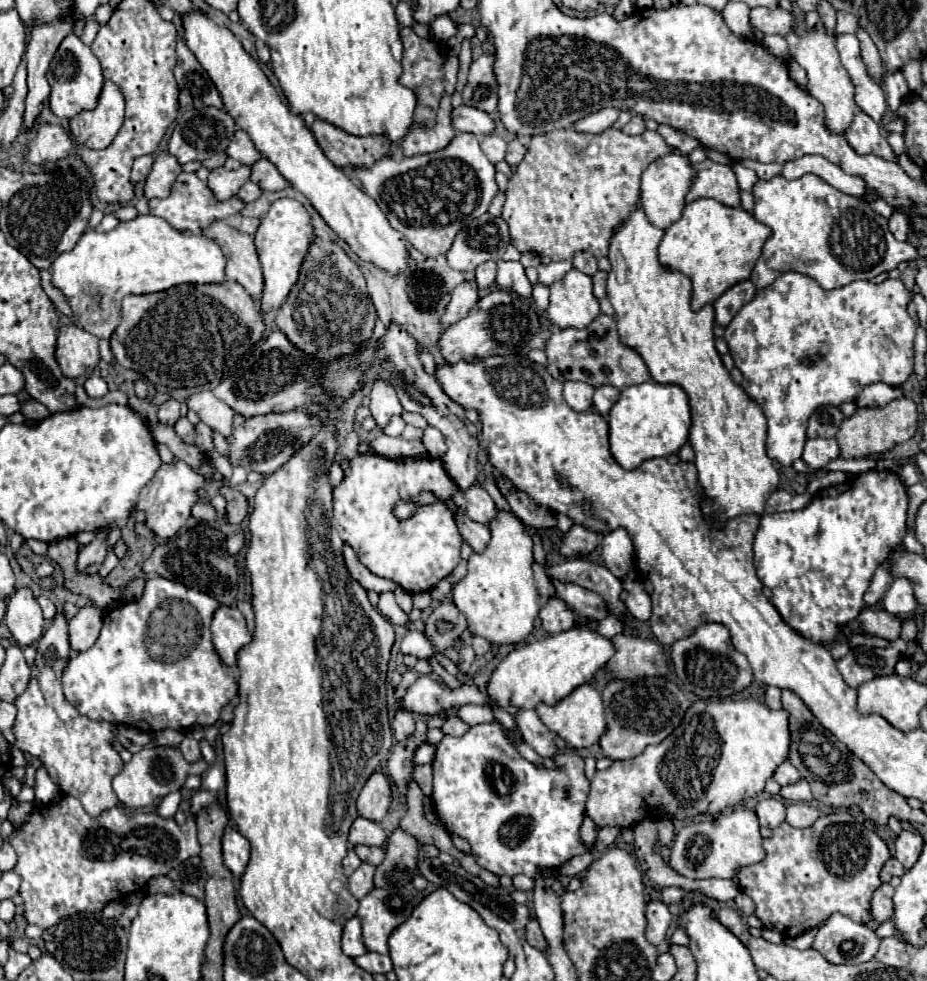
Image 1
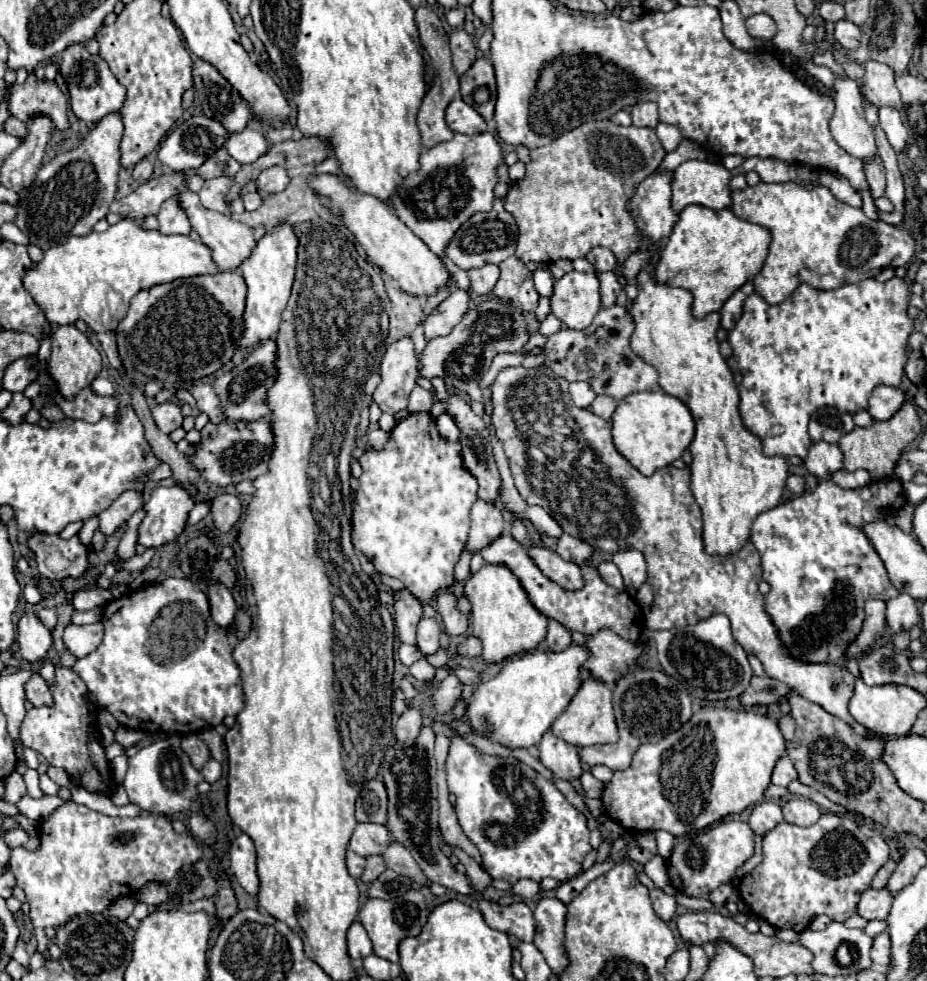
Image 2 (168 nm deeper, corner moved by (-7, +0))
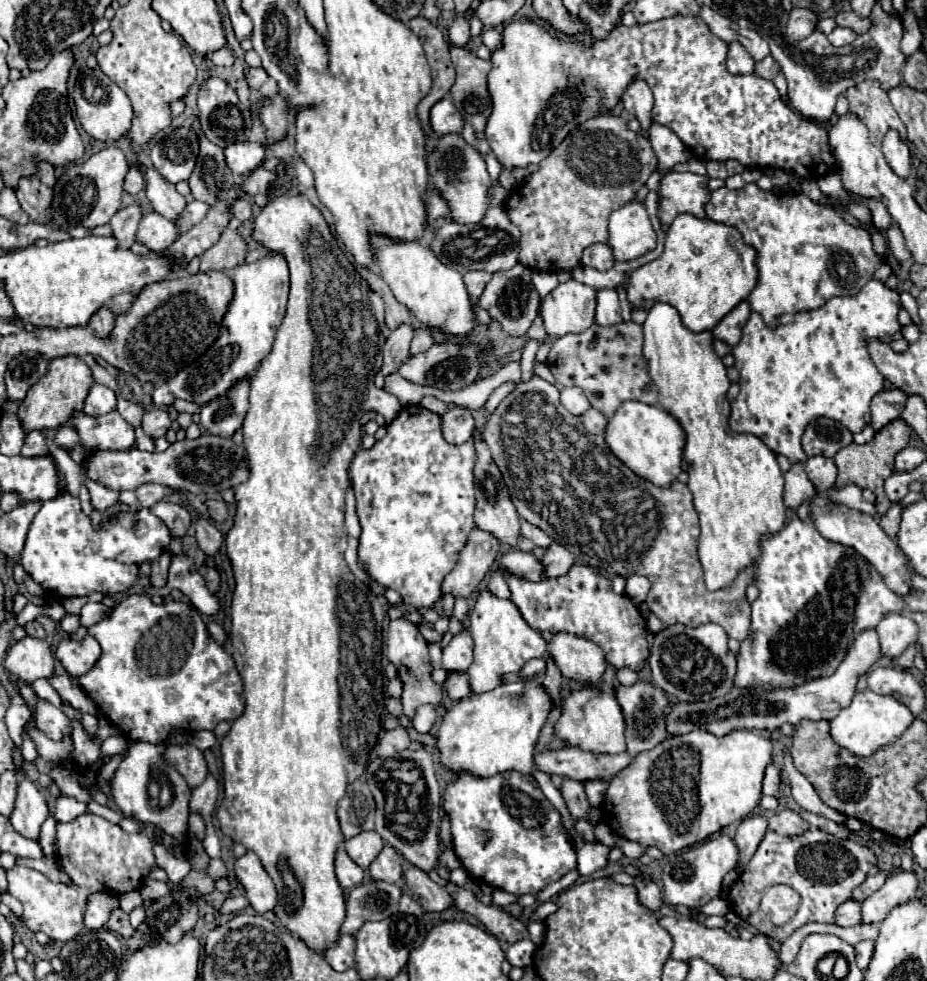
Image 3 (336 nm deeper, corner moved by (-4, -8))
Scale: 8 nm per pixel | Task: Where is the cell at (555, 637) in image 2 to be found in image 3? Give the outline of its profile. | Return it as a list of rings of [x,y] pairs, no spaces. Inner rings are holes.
[[[547,656],[547,672],[545,672],[545,678],[543,678],[541,686],[545,686],[545,692],[549,694],[549,698],[553,698],[555,704],[561,702],[561,680],[563,680],[563,676],[561,676],[559,668]]]

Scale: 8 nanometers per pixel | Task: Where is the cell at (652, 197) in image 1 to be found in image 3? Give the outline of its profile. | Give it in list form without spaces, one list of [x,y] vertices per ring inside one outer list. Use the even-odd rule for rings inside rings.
[[[629,202],[609,216],[609,248],[613,260],[633,260],[657,246],[657,234],[643,204]]]

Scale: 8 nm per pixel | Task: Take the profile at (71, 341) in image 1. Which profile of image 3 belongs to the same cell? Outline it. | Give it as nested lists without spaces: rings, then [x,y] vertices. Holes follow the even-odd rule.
[[[77,356],[55,358],[49,364],[49,374],[29,388],[25,400],[17,408],[17,418],[25,432],[33,430],[55,430],[71,420],[71,416],[83,408],[83,402],[93,386],[91,368]]]

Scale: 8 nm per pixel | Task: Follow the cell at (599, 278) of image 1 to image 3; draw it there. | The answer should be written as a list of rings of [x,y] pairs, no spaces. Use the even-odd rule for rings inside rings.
[[[603,288],[603,290],[597,292],[595,324],[599,324],[599,326],[615,326],[617,322],[623,322],[617,292],[613,288]]]

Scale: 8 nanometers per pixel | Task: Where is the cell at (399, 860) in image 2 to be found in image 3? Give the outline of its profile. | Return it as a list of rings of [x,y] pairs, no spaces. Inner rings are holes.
[[[415,866],[409,868],[405,872],[405,880],[407,880],[409,888],[415,892],[413,896],[417,898],[417,902],[427,912],[443,912],[443,910],[447,910],[447,908],[453,906],[453,900],[445,892],[445,888],[441,888],[439,884],[435,884],[423,870],[417,870]]]

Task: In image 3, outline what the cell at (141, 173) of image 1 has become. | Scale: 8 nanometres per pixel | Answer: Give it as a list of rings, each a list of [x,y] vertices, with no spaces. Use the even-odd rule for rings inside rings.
[[[131,168],[125,176],[125,192],[127,194],[137,194],[145,188],[145,180],[143,180],[143,174],[137,170],[137,168]]]

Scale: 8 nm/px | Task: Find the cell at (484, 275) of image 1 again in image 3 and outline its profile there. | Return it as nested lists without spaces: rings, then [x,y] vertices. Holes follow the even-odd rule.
[[[467,272],[463,276],[463,282],[465,282],[467,292],[469,292],[469,296],[471,296],[473,302],[479,300],[479,296],[485,290],[485,286],[487,286],[489,280],[491,280],[491,274],[489,272]]]

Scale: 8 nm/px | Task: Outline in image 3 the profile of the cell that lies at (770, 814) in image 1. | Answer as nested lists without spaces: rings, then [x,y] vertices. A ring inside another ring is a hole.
[[[749,816],[739,824],[739,828],[735,832],[735,838],[733,838],[733,842],[739,850],[739,860],[737,860],[737,866],[735,866],[735,870],[739,874],[749,864],[749,860],[755,854],[759,842],[763,840],[765,832],[767,832],[767,818],[765,816]]]

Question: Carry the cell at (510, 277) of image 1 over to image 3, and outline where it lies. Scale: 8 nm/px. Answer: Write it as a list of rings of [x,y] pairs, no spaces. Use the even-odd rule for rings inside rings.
[[[517,264],[515,268],[511,268],[507,272],[495,272],[493,274],[493,278],[485,286],[477,306],[487,310],[491,314],[491,318],[497,320],[507,334],[525,336],[529,326],[533,324],[533,320],[537,318],[539,300],[541,300],[541,296],[539,296],[539,292],[535,290],[535,286],[531,282],[531,270],[525,268],[523,264]]]

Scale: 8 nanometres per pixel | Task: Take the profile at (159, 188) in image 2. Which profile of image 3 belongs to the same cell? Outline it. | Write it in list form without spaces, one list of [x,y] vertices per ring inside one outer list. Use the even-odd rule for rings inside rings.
[[[137,204],[133,206],[127,206],[127,208],[121,208],[109,222],[111,230],[113,230],[113,238],[119,240],[119,246],[121,250],[127,250],[133,246],[135,242],[135,232],[137,232],[137,226],[139,226],[139,220],[141,220],[141,208]]]

